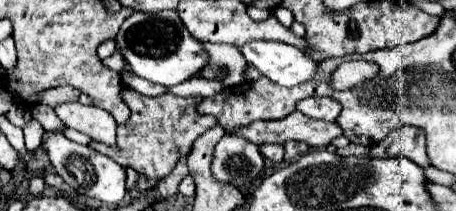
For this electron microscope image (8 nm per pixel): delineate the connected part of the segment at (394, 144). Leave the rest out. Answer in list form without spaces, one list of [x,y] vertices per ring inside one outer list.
[[[413,125],[389,133],[381,143],[371,147],[371,157],[399,157],[405,155],[419,167],[429,167],[431,161],[425,151],[425,131]]]

